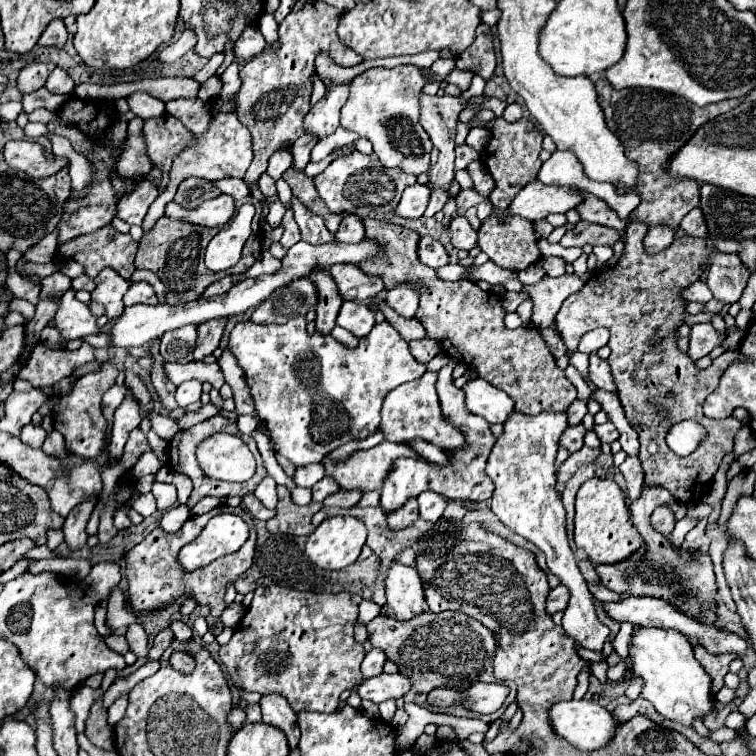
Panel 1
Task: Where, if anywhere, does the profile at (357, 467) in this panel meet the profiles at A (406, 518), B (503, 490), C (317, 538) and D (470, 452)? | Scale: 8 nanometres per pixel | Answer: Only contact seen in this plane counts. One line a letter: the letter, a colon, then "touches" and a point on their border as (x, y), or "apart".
A: apart
B: apart
C: apart
D: touches (393, 464)

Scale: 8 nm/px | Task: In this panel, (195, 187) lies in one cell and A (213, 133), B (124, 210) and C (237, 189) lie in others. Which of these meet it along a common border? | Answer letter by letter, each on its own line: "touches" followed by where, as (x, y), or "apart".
A: touches (190, 177)
B: apart
C: touches (217, 187)

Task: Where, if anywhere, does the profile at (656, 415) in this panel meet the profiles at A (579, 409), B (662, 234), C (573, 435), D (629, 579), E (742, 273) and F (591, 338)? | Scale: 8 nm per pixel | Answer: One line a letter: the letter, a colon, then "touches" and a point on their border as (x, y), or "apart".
A: apart
B: touches (658, 251)
C: apart
D: touches (667, 491)
E: touches (710, 259)
F: touches (594, 329)

